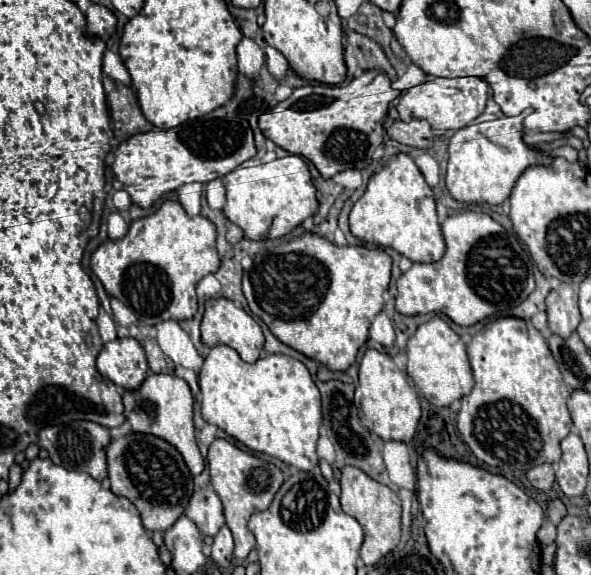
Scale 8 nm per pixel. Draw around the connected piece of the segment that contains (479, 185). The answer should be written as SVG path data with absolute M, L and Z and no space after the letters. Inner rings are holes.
M489 101L486 106L486 110L481 116L479 116L479 123L471 124L471 126L465 126L461 130L457 130L451 140L449 140L449 164L447 164L447 176L445 176L445 182L447 182L447 190L451 192L451 196L459 202L487 202L487 204L503 204L517 178L529 168L529 166L549 166L549 162L553 162L553 156L549 154L543 154L537 146L527 146L523 142L523 120L525 120L525 114L519 114L518 116L507 117L502 115L495 119L493 116L489 119L487 114L487 108L489 108Z

